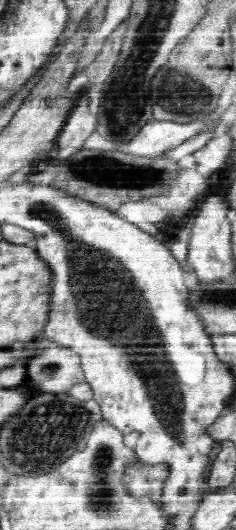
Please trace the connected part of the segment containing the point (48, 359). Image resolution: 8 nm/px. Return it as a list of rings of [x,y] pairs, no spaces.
[[[50,343],[34,355],[28,364],[28,378],[40,392],[58,394],[85,381],[81,356],[72,349]]]

